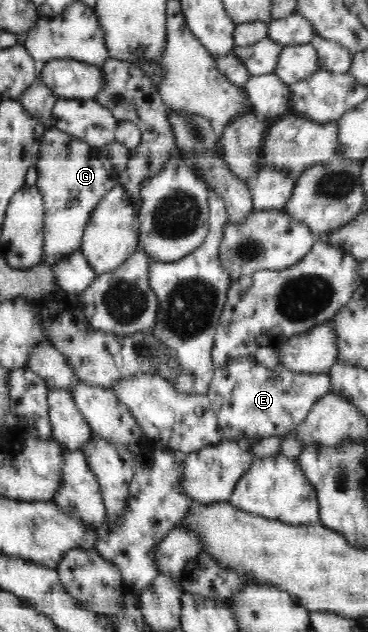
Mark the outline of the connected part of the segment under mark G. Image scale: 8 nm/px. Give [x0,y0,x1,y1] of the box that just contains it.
[36,126,118,265]

